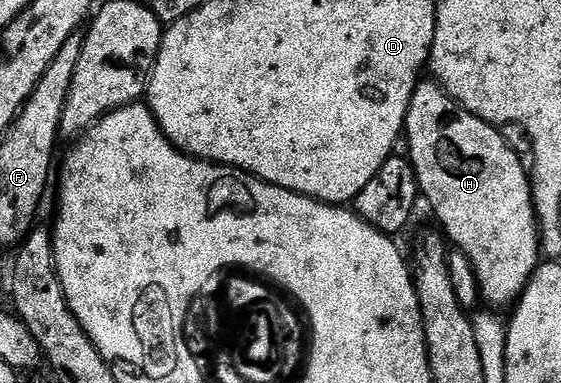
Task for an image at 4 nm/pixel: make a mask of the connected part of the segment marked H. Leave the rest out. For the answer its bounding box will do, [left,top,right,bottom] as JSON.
[404,83,540,310]

